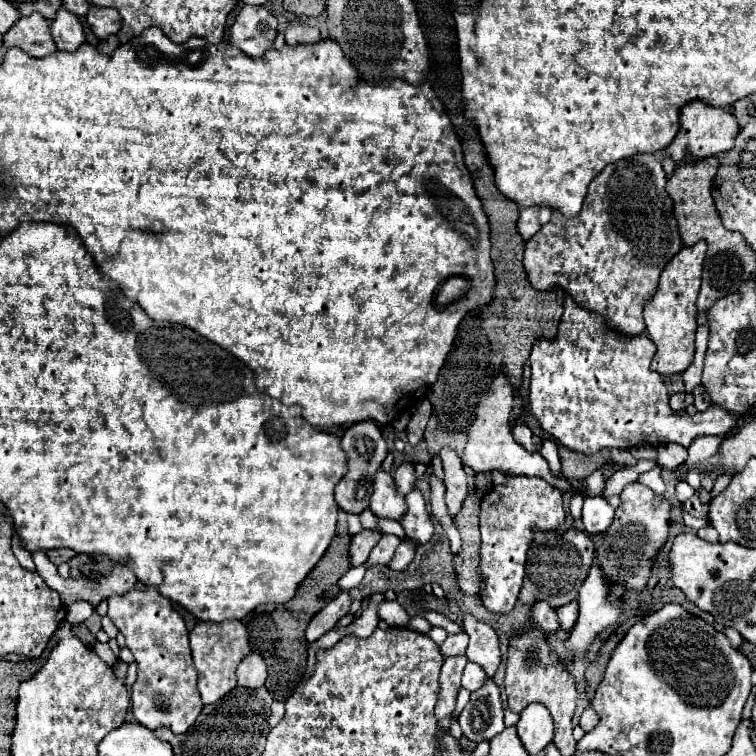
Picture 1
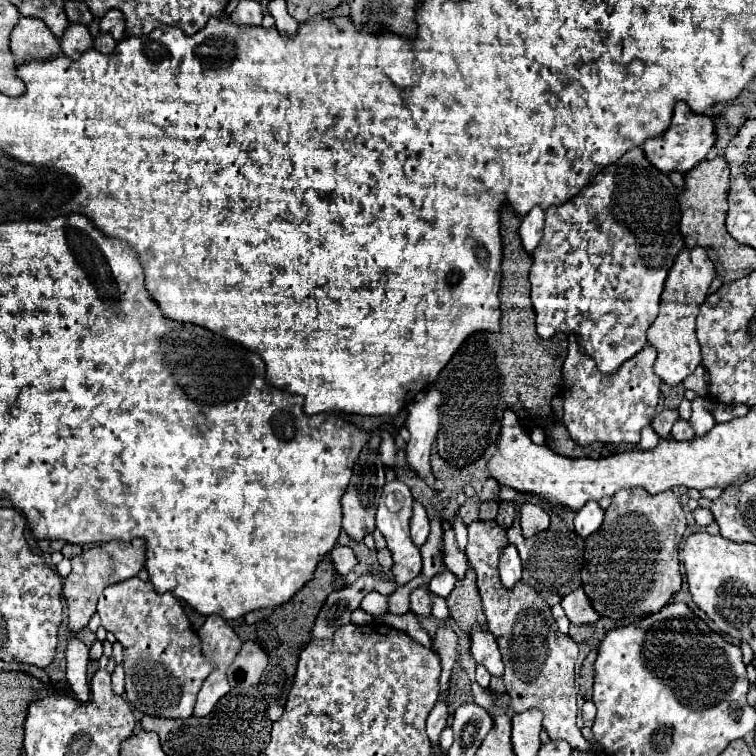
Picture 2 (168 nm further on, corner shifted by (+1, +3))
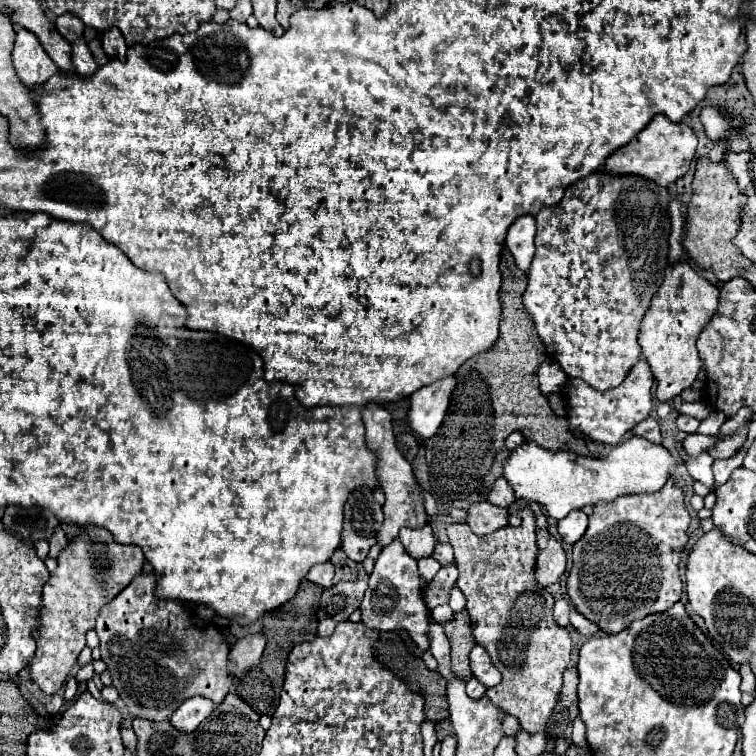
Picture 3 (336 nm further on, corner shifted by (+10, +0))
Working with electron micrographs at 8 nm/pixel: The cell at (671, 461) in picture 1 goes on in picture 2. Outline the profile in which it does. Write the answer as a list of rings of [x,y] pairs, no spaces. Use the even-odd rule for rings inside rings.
[[[679,419],[679,421],[673,425],[673,429],[671,429],[671,437],[673,437],[675,441],[689,441],[689,439],[695,437],[695,433],[691,431],[689,421]]]

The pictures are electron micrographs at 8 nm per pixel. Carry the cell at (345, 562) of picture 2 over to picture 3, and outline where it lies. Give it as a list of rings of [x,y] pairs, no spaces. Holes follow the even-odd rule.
[[[330,562],[318,564],[306,574],[306,580],[314,582],[314,584],[318,584],[322,588],[330,588],[332,586],[332,578],[334,578],[334,566]]]

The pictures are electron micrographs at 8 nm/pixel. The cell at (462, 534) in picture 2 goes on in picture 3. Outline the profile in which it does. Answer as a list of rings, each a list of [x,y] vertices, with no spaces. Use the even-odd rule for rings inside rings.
[[[454,564],[442,566],[438,570],[438,574],[432,578],[432,582],[426,590],[426,598],[428,598],[428,602],[432,602],[432,608],[436,608],[440,604],[448,604],[450,590],[454,588],[456,580],[458,580],[458,572],[456,572]]]

